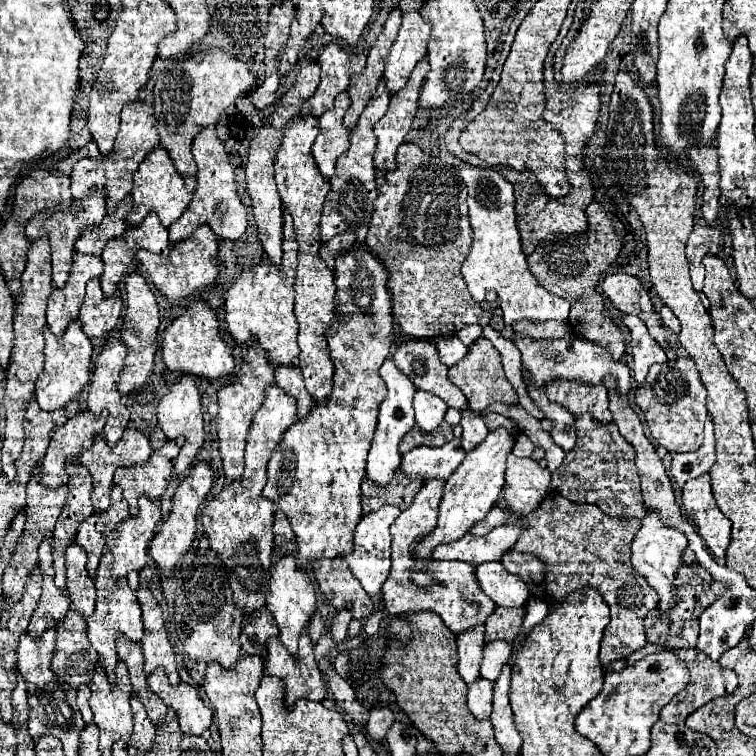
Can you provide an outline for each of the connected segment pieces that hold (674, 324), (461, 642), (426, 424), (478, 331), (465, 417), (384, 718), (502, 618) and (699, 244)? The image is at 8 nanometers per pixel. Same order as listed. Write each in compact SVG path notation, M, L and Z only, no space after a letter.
M662 307L660 317L662 317L662 323L664 323L672 333L680 333L680 321L676 319L676 315L674 315L668 307Z
M478 625L476 629L470 629L468 633L462 633L456 637L458 641L458 673L466 683L476 681L478 669L480 669L480 655L482 655L482 643L484 643L484 625Z
M418 391L416 397L414 397L414 411L416 411L416 423L422 431L434 431L442 419L444 419L444 413L446 413L448 405L432 395L432 393L426 393L426 391Z
M466 325L466 327L460 329L456 335L458 335L458 339L460 339L464 345L470 347L470 345L482 335L482 327L480 327L480 325Z
M470 407L462 413L462 421L460 425L464 427L464 433L462 433L462 447L468 451L468 449L474 449L476 445L480 445L480 441L484 441L484 437L488 435L488 429L484 425L484 419L474 413Z
M372 707L366 729L368 729L370 737L382 739L382 737L386 737L386 729L392 723L394 723L394 715L392 715L392 711L388 707Z
M496 607L494 613L486 621L486 639L496 641L504 639L508 643L514 643L520 635L520 625L524 619L524 609L504 609Z
M702 218L699 219L689 236L685 250L690 277L698 293L702 293L704 289L705 269L702 261L709 253L709 249L717 249L718 253L720 244L721 232L718 228L708 225Z

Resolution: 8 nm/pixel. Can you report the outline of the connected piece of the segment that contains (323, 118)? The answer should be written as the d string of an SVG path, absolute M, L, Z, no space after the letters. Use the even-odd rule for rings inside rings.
M344 91L336 97L334 109L320 115L320 133L312 145L312 153L324 179L332 177L336 159L340 157L340 153L348 149L350 131L342 123L342 117L348 111L348 107L350 107L350 99L348 93Z

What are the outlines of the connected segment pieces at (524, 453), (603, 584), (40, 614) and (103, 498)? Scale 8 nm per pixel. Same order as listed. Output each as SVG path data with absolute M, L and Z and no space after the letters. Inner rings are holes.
M520 433L516 437L516 445L514 445L514 451L512 453L518 455L518 457L530 457L532 451L534 451L534 443L524 433Z
M550 493L536 511L530 515L508 513L508 509L492 507L490 513L472 525L472 533L490 533L494 527L504 523L514 523L524 519L526 529L520 533L516 551L534 553L546 563L546 595L550 599L564 599L566 593L578 587L594 587L602 593L604 601L612 611L610 625L604 631L600 645L600 663L608 667L616 659L626 659L636 649L646 645L644 637L644 617L660 601L658 593L648 585L648 581L634 571L630 561L630 547L636 531L640 529L640 519L620 519L602 513L590 503L572 503L558 493Z
M46 537L38 549L38 565L44 575L44 585L42 585L38 609L36 609L36 613L32 613L32 619L28 625L28 633L32 633L32 637L40 637L48 627L56 627L62 621L62 617L66 617L68 607L70 607L68 591L58 589L54 585L54 569L52 569L50 549L52 549L52 545L50 545L50 539Z
M126 429L122 439L116 443L116 447L108 447L106 441L104 441L104 435L96 435L94 437L94 443L90 449L84 449L80 453L80 463L92 473L92 479L94 479L94 493L92 493L92 505L96 507L96 511L104 511L108 505L110 505L110 489L112 489L112 475L118 467L124 467L124 465L138 465L138 463L144 463L148 457L152 455L152 447L150 447L150 441L148 437L138 431L138 429Z

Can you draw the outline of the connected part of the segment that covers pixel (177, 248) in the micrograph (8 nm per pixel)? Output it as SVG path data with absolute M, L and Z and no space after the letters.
M200 225L200 229L196 229L190 237L186 237L178 245L172 245L168 257L158 257L146 249L140 249L136 257L140 259L144 269L150 273L152 283L162 291L164 297L168 297L170 303L174 303L190 295L200 295L206 287L210 287L218 279L220 271L218 271L216 249L218 249L216 235L212 233L208 225Z

